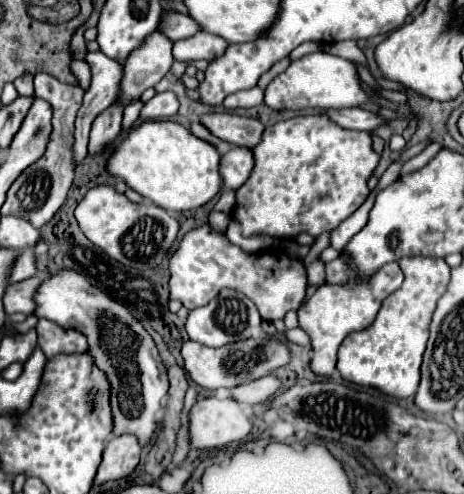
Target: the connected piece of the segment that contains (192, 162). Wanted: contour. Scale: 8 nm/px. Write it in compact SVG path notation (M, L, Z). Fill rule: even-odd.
M143 121L115 145L105 169L165 211L187 211L205 205L219 193L219 157L219 151L211 143L197 139L181 123Z

